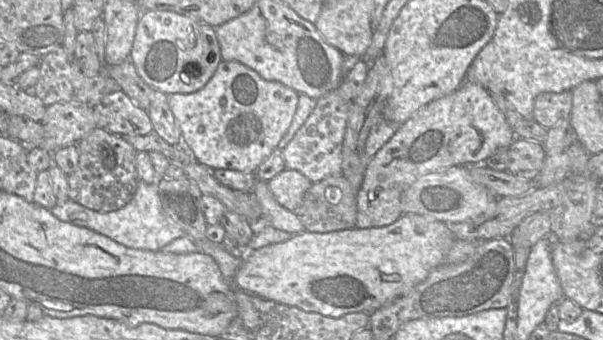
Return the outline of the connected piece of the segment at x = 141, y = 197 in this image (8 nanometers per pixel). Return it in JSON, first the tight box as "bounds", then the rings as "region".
{"bounds":[50,181,188,251],"region":[[[139,181],[137,191],[131,201],[116,211],[97,212],[75,203],[71,199],[64,204],[56,204],[50,211],[63,222],[88,228],[133,249],[157,251],[177,238],[188,236],[163,212],[157,183],[147,184]]]}

